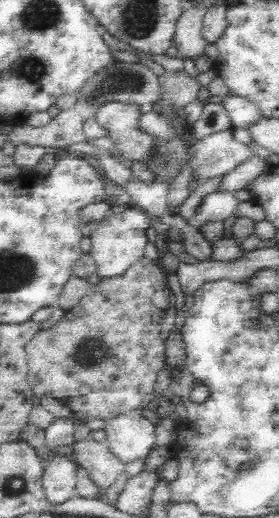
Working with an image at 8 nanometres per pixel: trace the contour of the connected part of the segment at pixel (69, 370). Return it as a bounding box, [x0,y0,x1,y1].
[26,257,166,421]

